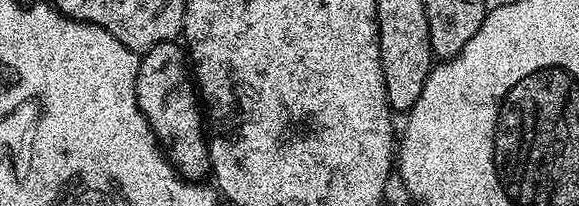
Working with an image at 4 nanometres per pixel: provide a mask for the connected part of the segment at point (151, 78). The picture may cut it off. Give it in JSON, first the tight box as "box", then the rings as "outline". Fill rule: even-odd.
{"box":[135,42,211,180],"outline":[[[178,42],[158,43],[140,58],[135,100],[176,171],[185,179],[202,180],[211,169],[211,149],[205,134],[205,115],[197,102],[197,87],[189,74],[189,59]]]}

